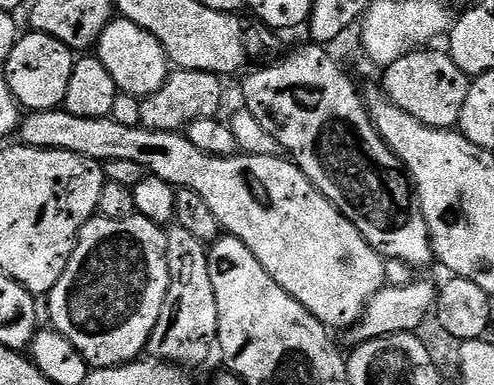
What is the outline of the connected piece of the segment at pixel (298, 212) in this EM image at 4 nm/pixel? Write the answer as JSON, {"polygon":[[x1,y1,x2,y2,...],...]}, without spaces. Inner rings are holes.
{"polygon":[[65,109,29,112,21,120,21,135,21,142,27,147,39,147,45,151,67,151,77,155,86,155,90,159,97,159,103,165,112,161,133,161,135,165,140,165,149,174,160,177,160,181,168,181,168,185,172,185,176,189,179,187,192,189,192,193,197,193,206,202,208,209,212,209,212,214,215,215,216,221,220,221,223,232,227,235,235,235,237,239,244,241,244,245,248,245,248,249,252,249,252,253,256,253,256,261,260,261,260,265,264,265,268,277,272,277,272,281,276,281,276,285,280,285,280,289,284,289,296,301,300,301,300,305,304,305,304,309,308,309,321,323,325,323,327,328,343,327,343,329,349,329,353,327,364,313,366,303,372,301,374,294,380,288,386,286,383,256,379,255,376,249,372,249,372,245,368,245,368,241,356,229,356,225,352,225,352,221,348,221,348,217,344,217,340,213,340,209,336,205,332,205,328,201,328,197,324,197,324,193,320,193,320,189,316,189,316,185,312,185,312,181,308,181,305,173,293,161,282,155,277,155,276,157,260,157,259,155,244,155,241,153,237,155,209,155,204,153,204,149,196,149,196,145,192,145,192,141,188,141,185,134,177,131,150,131,143,126,129,127,128,125,120,125,109,117,104,119,72,117,72,113,68,113]]}

